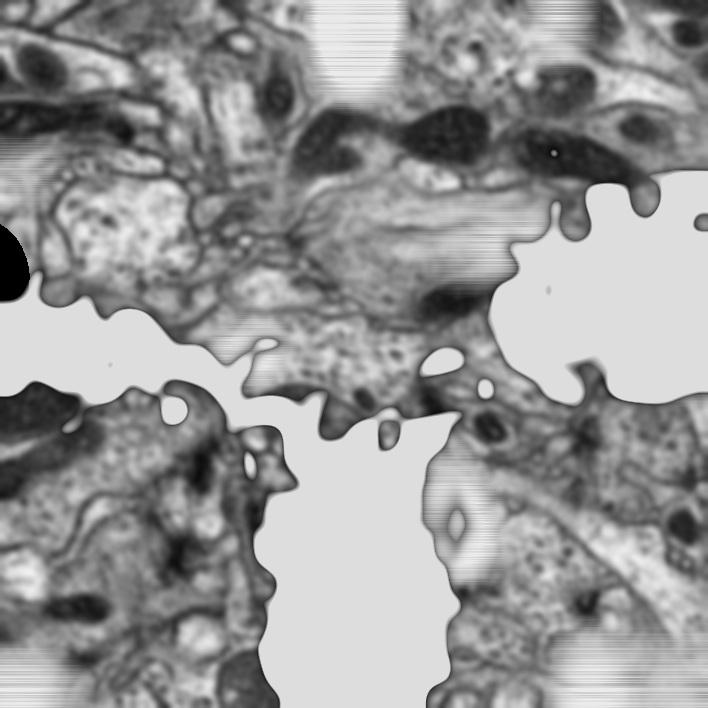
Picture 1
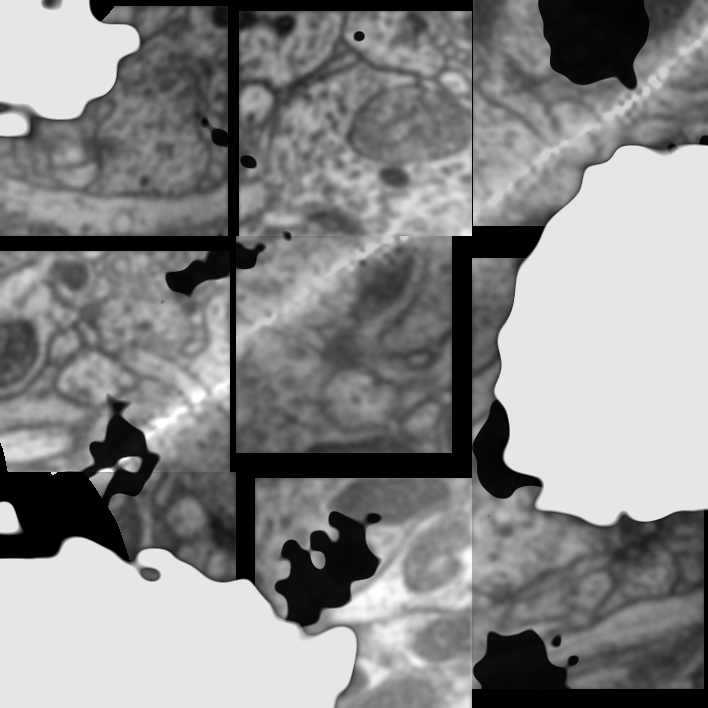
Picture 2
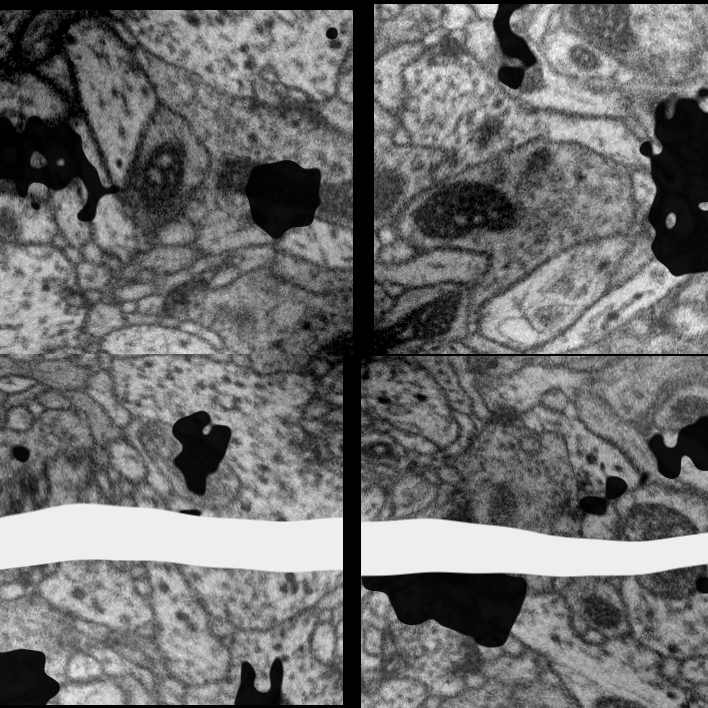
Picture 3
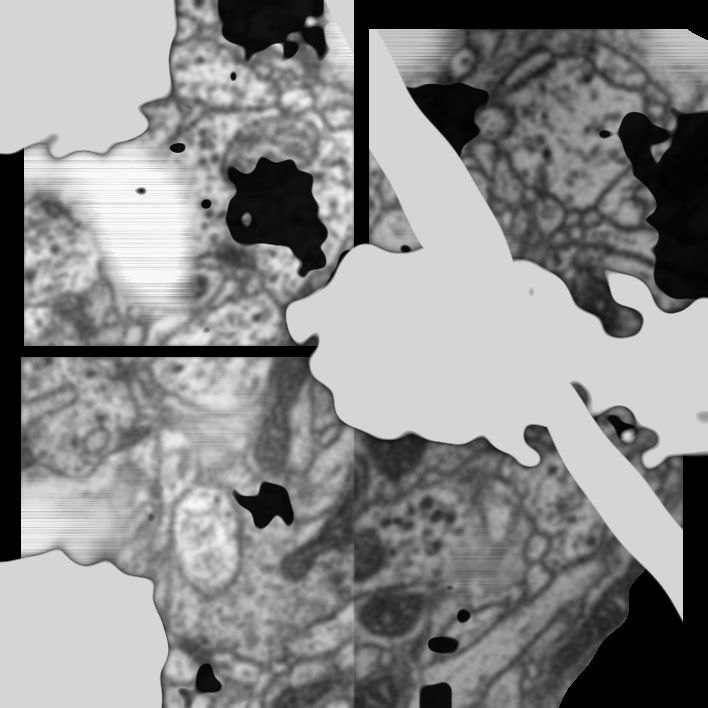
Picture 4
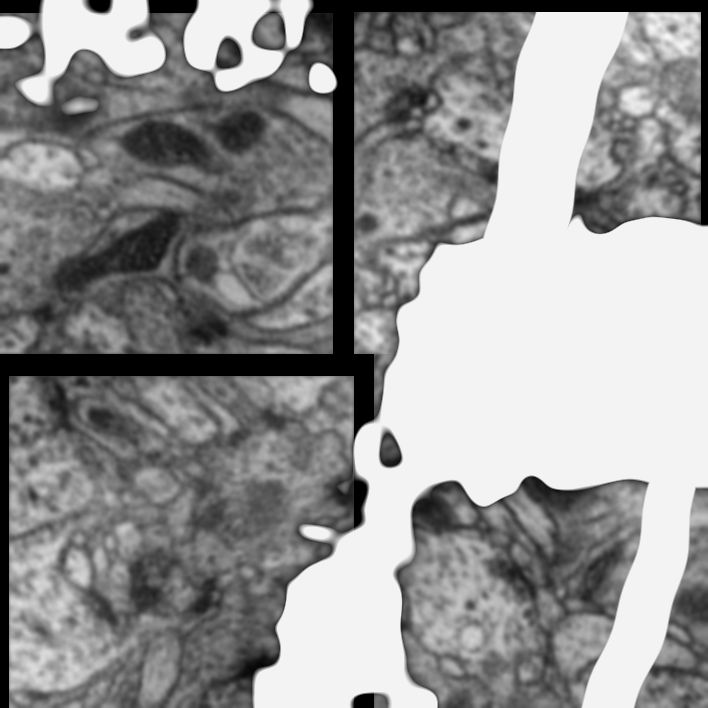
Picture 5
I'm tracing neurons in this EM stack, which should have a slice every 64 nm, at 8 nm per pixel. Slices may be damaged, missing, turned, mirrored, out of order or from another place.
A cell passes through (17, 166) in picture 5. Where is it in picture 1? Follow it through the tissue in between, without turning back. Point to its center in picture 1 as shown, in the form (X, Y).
(424, 176)

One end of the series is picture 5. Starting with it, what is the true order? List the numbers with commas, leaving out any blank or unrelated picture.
5, 3, 4, 1, 2

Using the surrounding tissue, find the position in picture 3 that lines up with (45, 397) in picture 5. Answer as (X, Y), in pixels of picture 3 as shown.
(294, 440)

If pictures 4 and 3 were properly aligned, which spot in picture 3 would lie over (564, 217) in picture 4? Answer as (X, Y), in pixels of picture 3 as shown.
(85, 261)

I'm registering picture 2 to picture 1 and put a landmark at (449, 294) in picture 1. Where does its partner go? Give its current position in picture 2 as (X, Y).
(392, 282)

